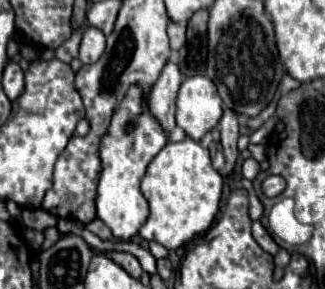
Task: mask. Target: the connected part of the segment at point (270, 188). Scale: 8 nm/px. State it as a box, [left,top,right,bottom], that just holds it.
[262,175,286,197]

